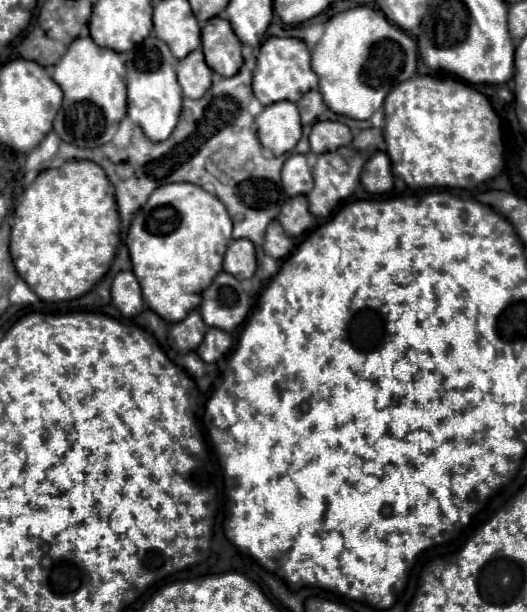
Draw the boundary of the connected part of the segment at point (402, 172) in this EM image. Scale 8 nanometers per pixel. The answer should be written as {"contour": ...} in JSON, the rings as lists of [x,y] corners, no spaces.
{"contour":[[[415,76],[397,84],[385,98],[383,134],[393,176],[401,178],[409,188],[475,188],[503,168],[499,116],[481,92],[451,76]]]}

